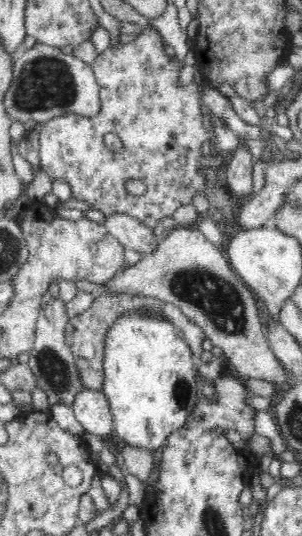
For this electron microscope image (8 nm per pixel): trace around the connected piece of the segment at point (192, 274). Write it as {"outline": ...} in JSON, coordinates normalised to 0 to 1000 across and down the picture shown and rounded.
{"outline":[[[642,420],[583,422],[523,450],[520,466],[467,478],[447,496],[387,504],[374,519],[354,521],[354,545],[421,545],[430,550],[500,554],[540,560],[540,567],[566,563],[596,575],[632,599],[646,601],[699,634],[702,644],[732,649],[752,674],[805,705],[858,707],[887,715],[930,718],[947,713],[937,685],[921,679],[917,666],[891,649],[877,610],[851,588],[848,552],[831,556],[834,543],[752,493],[732,463],[705,457]]]}

